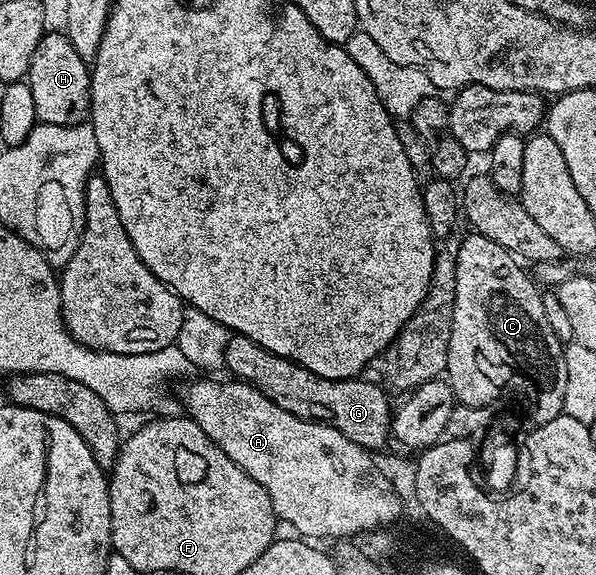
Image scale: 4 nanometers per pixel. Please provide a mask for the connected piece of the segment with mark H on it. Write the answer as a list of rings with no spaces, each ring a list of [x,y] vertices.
[[[46,32],[42,40],[38,40],[38,48],[34,48],[26,81],[34,100],[37,119],[41,123],[76,126],[89,117],[92,109],[92,76],[89,63],[78,56],[78,52],[74,52],[74,44],[70,44],[67,33],[59,33]]]

